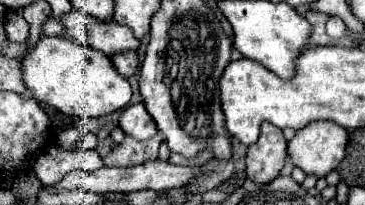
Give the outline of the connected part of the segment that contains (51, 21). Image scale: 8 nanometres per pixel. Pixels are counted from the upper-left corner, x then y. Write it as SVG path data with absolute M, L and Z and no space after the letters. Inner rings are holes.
M49 17L47 23L45 23L45 27L43 27L43 33L45 33L47 37L49 37L49 35L65 35L65 27L61 25L59 19Z

